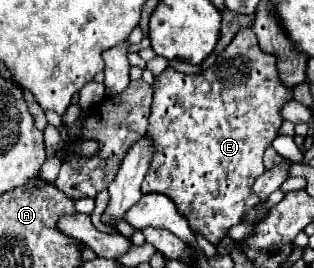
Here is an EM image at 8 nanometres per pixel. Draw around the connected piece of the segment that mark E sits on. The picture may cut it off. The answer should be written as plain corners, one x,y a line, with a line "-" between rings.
242,27
230,45
218,55
216,63
202,73
186,75
168,67
164,73
154,77
154,103
146,135
156,143
156,151
148,175
144,177
142,193
168,195
176,203
178,211
188,219
190,227
202,233
210,243
218,245
226,237
226,231
240,223
244,211
260,201
252,193
252,183
264,173
262,155
276,139
284,121
280,115
282,107
292,99
292,89
278,77
276,59
260,51
256,33
250,27

